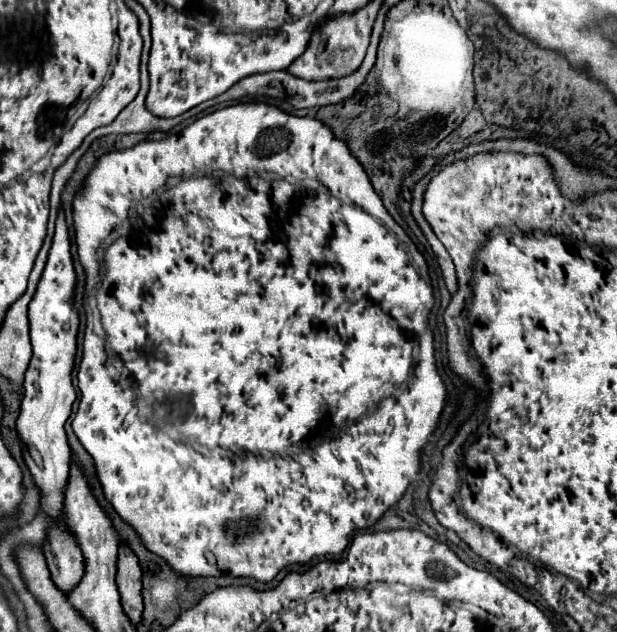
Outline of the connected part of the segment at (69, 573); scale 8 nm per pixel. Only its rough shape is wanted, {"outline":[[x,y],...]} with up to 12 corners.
{"outline":[[64,528],[50,530],[44,556],[54,584],[68,592],[84,558]]}

